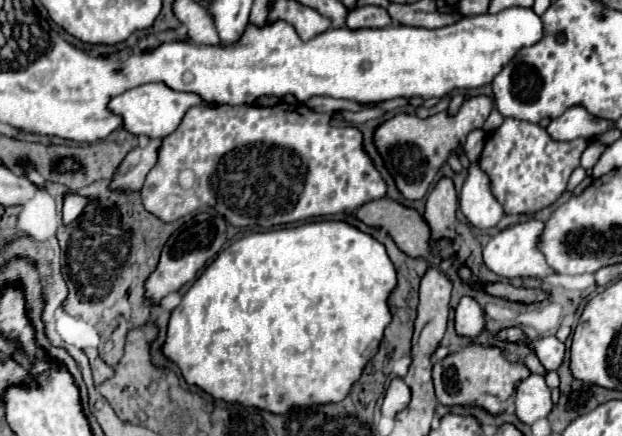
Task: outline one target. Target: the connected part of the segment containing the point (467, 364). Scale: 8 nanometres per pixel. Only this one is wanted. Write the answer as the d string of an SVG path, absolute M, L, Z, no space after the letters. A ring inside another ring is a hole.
M468 344L460 352L450 352L444 360L434 364L434 388L436 398L444 406L470 406L480 404L490 414L502 414L512 402L516 386L528 378L532 372L526 368L522 360L510 362L502 348L484 346L484 344Z

